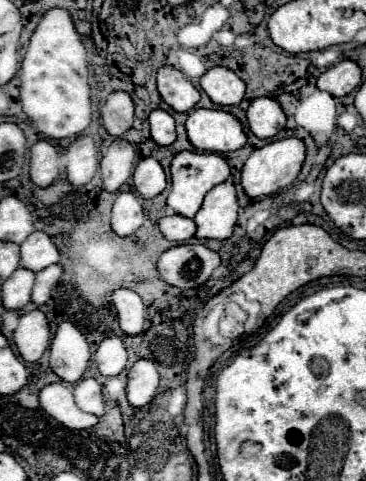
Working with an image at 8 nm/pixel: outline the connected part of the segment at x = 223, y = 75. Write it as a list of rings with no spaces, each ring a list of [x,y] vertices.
[[[216,66],[210,68],[202,78],[200,78],[202,90],[210,96],[210,100],[218,106],[236,106],[244,98],[244,82],[228,68]]]

